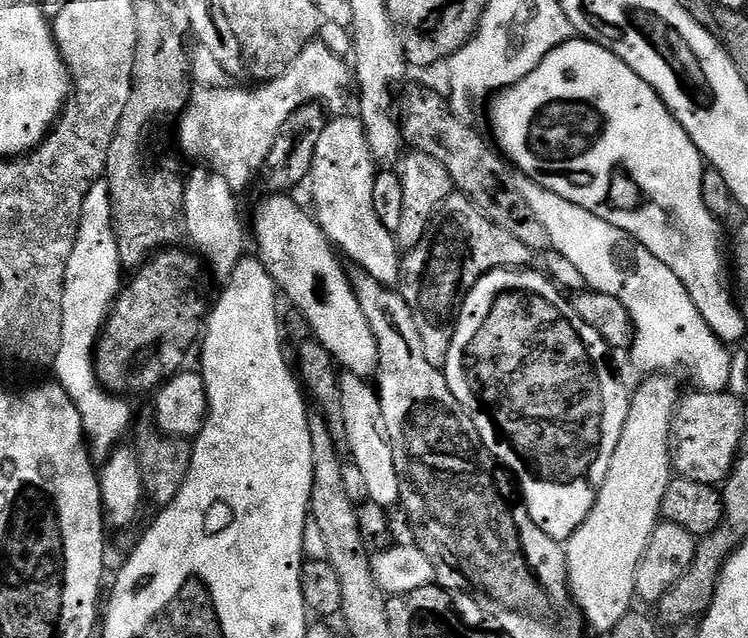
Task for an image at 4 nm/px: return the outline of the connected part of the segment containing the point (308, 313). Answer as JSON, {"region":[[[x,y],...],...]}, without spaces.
{"region":[[[270,194],[256,208],[252,228],[256,231],[258,259],[266,266],[277,289],[288,295],[288,304],[310,322],[312,336],[332,355],[344,372],[363,378],[376,374],[377,342],[358,306],[356,289],[344,273],[341,257],[307,211],[303,212],[288,194]]]}

